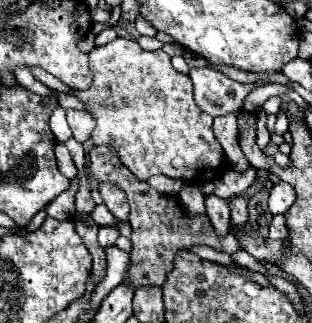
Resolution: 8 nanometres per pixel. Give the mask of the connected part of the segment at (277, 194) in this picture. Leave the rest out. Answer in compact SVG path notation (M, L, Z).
M278 183L272 187L270 191L270 199L268 199L268 207L270 207L270 213L272 215L278 215L278 213L286 213L296 201L296 191L292 185L288 183Z

